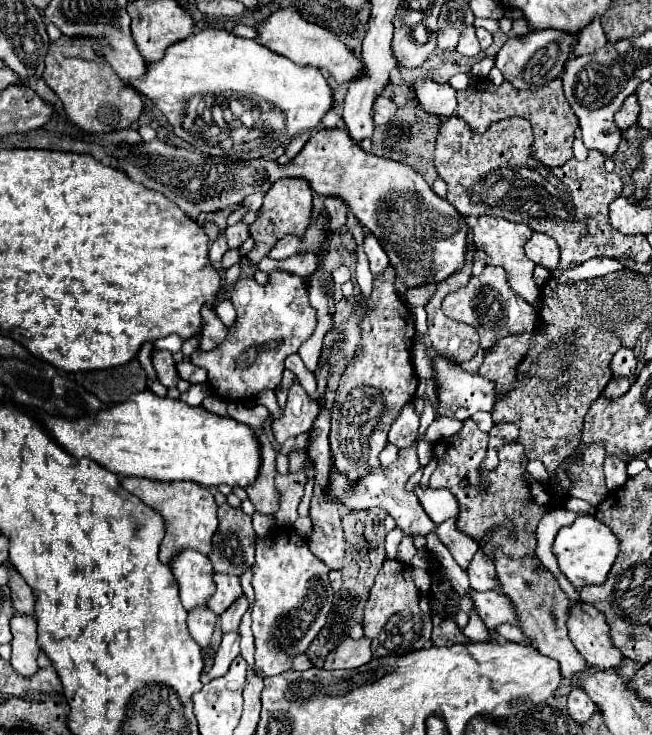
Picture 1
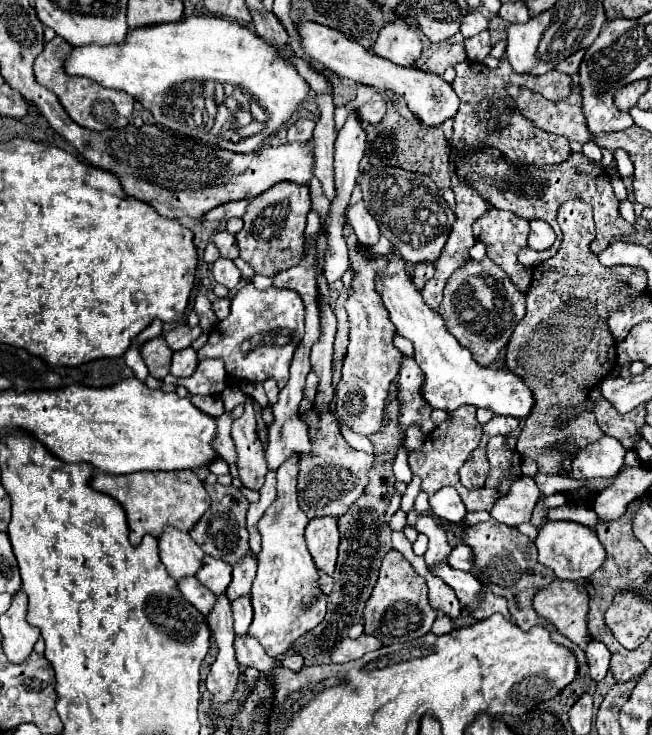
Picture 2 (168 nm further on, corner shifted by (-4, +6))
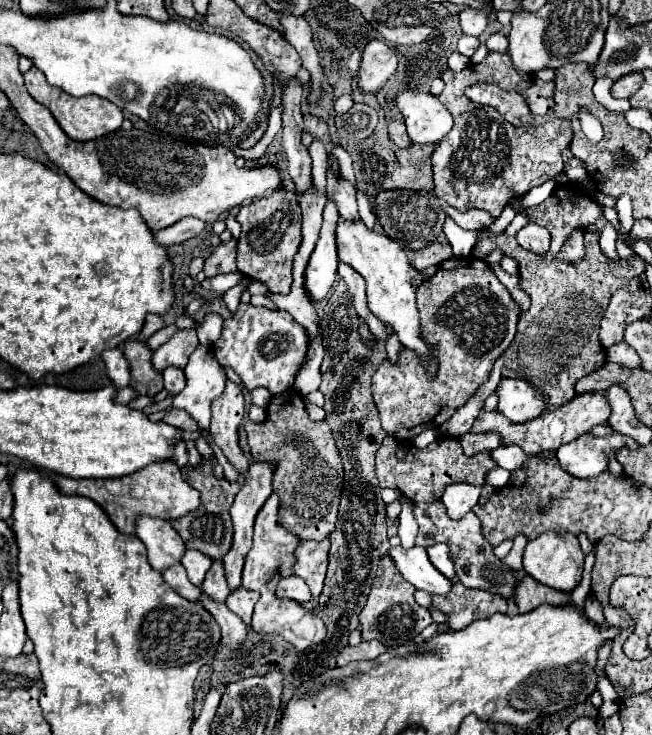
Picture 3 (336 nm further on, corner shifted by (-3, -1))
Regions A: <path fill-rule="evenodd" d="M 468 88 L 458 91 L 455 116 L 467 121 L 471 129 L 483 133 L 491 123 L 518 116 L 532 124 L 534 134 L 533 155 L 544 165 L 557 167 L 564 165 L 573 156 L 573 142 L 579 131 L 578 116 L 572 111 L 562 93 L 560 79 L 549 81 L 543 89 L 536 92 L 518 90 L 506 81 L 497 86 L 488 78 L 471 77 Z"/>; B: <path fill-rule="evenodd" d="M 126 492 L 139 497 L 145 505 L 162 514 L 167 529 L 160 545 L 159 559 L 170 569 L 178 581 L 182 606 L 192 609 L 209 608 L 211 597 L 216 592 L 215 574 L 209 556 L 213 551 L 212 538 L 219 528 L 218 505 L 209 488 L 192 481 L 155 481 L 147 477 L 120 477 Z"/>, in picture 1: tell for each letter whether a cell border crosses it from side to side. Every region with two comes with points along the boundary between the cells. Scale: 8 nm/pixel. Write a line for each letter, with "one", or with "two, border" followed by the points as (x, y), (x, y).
A: one
B: two, border (208, 556), (188, 548), (184, 549), (170, 565)

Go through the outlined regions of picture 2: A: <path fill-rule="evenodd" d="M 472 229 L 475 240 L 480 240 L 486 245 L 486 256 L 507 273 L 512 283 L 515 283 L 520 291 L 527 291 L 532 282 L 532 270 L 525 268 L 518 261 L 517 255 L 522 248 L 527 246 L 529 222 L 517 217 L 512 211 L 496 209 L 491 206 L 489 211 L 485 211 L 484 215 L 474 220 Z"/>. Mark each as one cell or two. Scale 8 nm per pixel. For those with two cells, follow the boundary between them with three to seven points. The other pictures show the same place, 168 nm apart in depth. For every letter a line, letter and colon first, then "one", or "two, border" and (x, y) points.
A: one

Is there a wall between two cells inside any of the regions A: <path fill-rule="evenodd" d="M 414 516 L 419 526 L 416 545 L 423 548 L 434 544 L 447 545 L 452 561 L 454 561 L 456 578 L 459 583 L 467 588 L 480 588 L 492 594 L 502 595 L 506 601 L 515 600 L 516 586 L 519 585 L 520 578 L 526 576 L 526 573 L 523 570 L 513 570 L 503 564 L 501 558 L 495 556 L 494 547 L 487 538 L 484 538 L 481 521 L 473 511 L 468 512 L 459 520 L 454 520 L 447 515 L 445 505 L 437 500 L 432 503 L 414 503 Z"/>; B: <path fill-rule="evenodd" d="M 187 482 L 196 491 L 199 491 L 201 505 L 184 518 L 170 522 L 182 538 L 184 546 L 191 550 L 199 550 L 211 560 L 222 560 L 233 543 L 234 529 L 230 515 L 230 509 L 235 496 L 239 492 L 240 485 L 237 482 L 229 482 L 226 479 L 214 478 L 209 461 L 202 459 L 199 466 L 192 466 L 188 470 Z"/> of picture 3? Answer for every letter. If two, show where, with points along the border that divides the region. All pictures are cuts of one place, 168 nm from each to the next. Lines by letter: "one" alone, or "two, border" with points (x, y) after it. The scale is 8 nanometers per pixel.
A: one
B: one

